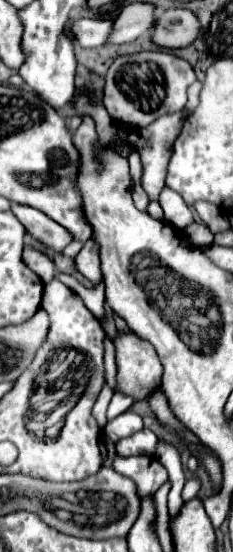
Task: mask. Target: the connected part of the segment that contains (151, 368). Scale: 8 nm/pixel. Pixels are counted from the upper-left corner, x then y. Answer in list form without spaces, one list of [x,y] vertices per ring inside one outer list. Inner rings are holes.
[[[118,334],[114,346],[118,388],[136,400],[146,400],[146,394],[160,386],[162,364],[158,356],[136,334]]]

